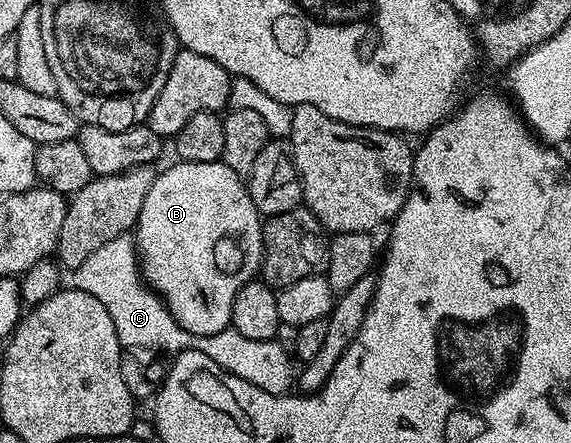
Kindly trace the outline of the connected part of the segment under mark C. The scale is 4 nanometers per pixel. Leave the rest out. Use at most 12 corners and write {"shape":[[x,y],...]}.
{"shape":[[131,233],[71,271],[121,347],[191,347],[266,392],[293,389],[279,341],[188,334],[142,281]]}

